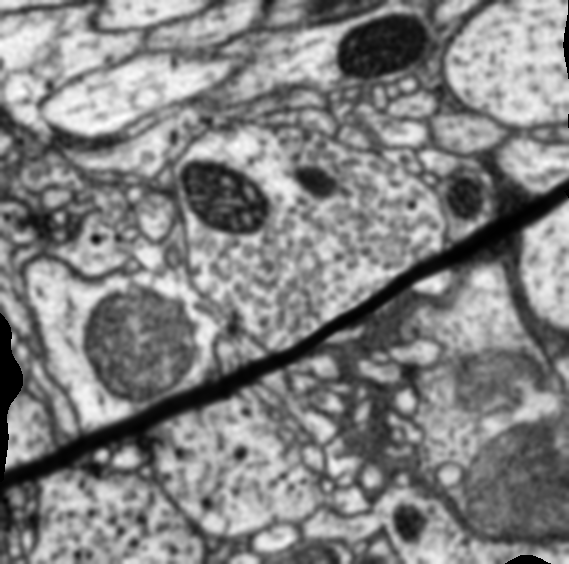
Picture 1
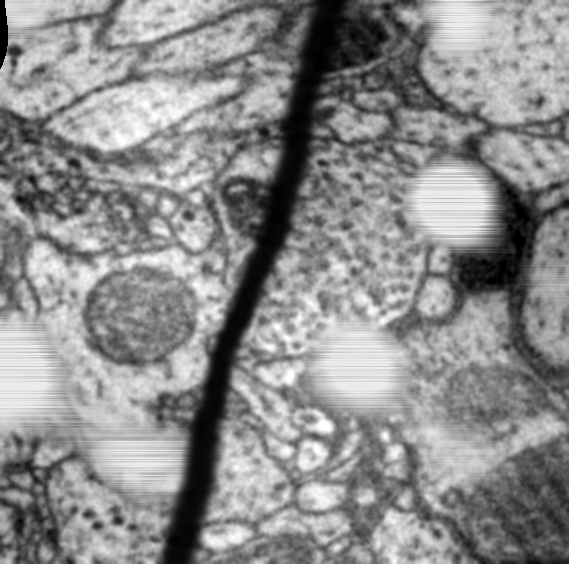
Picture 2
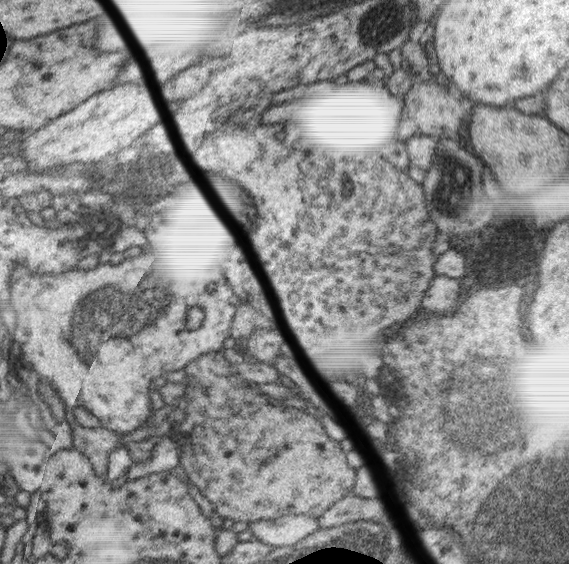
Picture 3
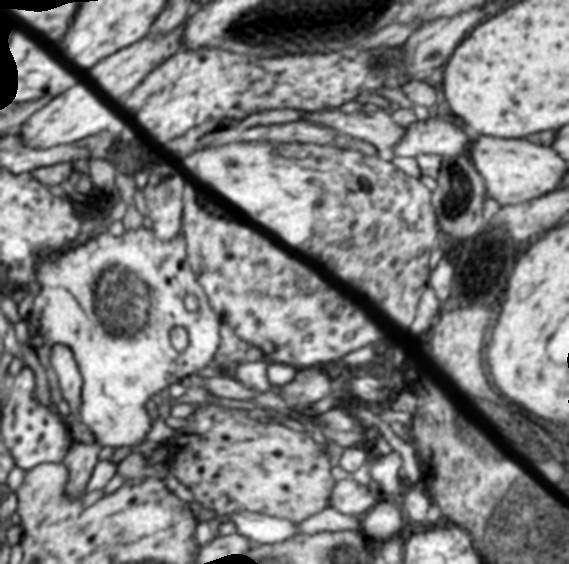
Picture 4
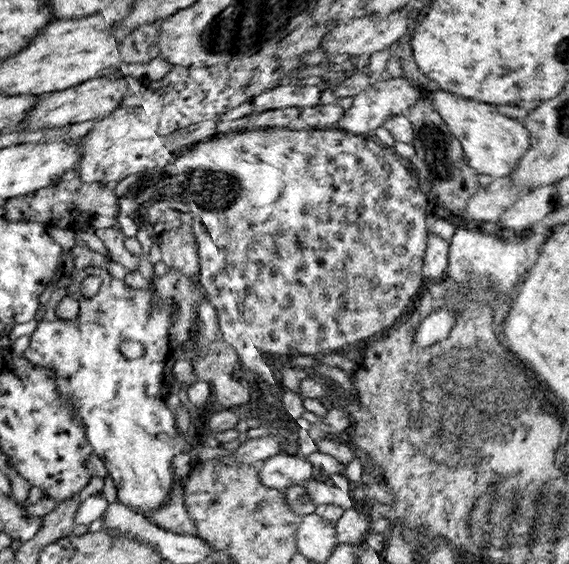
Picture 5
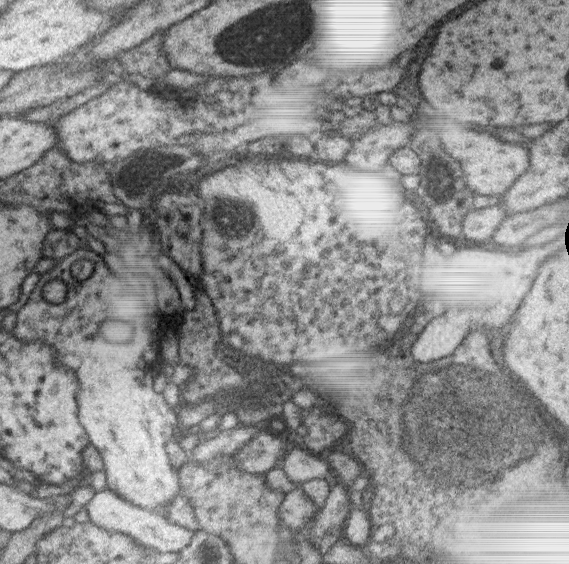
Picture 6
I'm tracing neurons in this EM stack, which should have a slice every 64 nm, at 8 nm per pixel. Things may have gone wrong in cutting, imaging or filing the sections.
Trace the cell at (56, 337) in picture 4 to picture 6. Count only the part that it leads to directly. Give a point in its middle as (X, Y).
(125, 419)

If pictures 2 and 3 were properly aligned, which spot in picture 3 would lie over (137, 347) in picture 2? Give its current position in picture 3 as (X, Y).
(125, 326)

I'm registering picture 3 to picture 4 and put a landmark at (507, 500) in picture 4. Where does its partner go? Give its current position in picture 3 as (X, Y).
(497, 498)

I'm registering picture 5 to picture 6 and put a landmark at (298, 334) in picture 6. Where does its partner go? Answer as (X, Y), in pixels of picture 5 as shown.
(291, 319)

